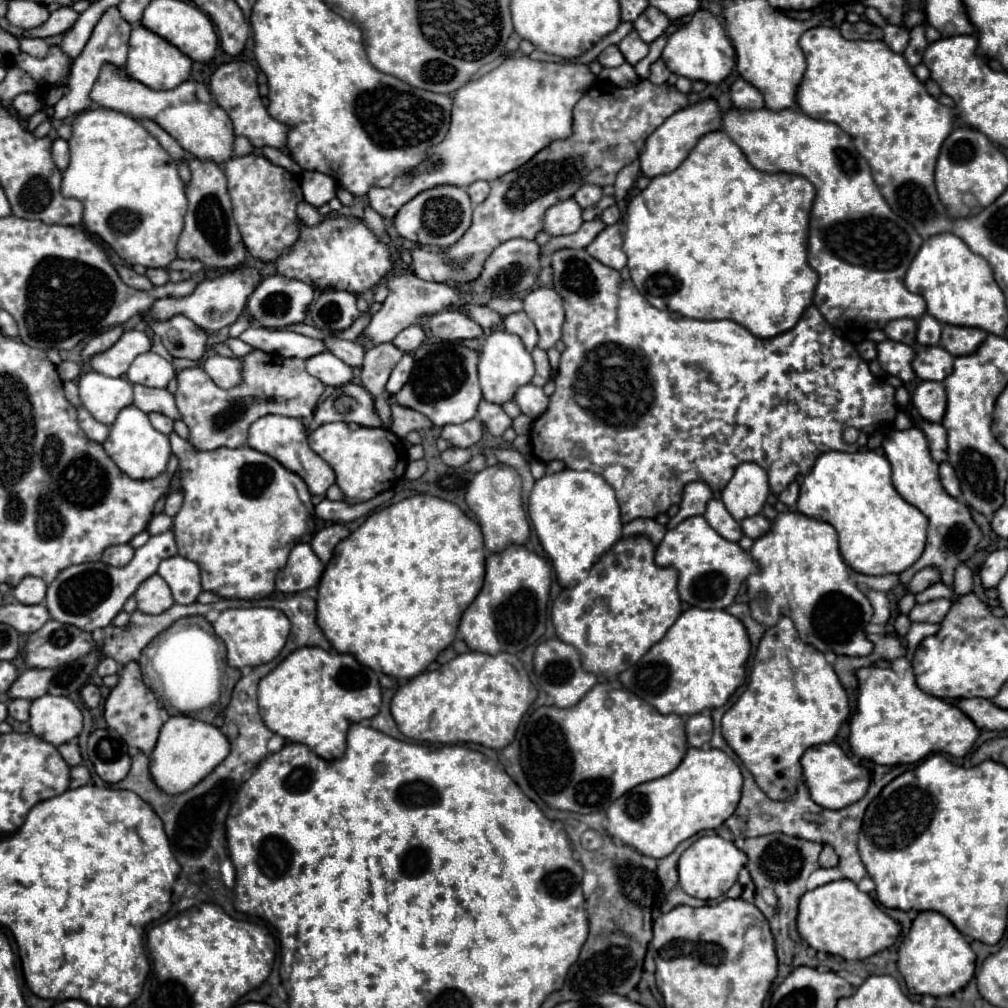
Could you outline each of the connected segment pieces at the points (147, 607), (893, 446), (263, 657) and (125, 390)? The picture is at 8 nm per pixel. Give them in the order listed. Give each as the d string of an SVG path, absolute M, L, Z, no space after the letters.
M158 574L146 578L134 592L134 598L136 598L138 610L144 614L162 614L174 604L170 588Z
M914 426L908 430L892 430L886 436L882 448L884 448L884 454L890 462L890 466L892 466L892 484L898 490L898 494L906 502L916 506L930 520L926 552L920 556L920 560L914 566L910 566L906 572L900 574L900 582L906 586L918 570L922 570L924 566L936 566L942 572L942 582L946 586L952 586L954 568L958 566L960 560L972 558L972 554L976 552L976 544L982 538L978 524L972 520L966 504L958 502L956 498L948 496L942 490L942 484L938 478L938 464L932 460L926 436L922 434L920 428Z
M230 608L224 610L214 622L214 630L226 644L228 664L234 668L244 668L260 666L274 660L286 644L290 622L284 612L278 612L274 608Z
M86 372L78 378L82 406L102 424L112 424L118 412L132 404L132 382L110 378L98 372Z

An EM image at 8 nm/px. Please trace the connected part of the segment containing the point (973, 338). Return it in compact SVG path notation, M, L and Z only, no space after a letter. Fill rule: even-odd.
M944 324L940 346L944 346L954 356L970 354L984 342L984 338L986 338L986 332L980 330L980 328Z

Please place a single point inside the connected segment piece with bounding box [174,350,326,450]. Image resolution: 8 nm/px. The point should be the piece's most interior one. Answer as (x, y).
(270, 384)

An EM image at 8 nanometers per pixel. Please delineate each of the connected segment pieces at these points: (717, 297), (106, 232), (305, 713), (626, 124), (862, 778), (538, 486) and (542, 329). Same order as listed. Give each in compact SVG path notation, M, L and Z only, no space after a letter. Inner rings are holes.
M714 130L710 134L704 134L698 144L690 150L688 158L670 174L662 174L650 180L648 188L636 194L628 208L626 208L626 232L624 232L624 244L622 250L628 256L628 268L634 286L638 292L656 308L668 310L668 312L678 312L684 318L694 318L694 320L732 320L752 332L756 338L774 338L790 328L796 326L800 320L802 312L812 304L814 288L818 284L818 274L808 266L808 214L814 202L814 186L798 174L768 174L756 170L746 156L740 152L740 148L728 138L726 132Z
M90 108L72 120L70 164L62 172L62 196L78 198L84 206L84 226L90 234L98 234L126 264L142 264L146 268L168 268L176 258L178 234L186 216L184 182L178 176L178 164L160 146L160 142L132 116L110 108Z
M302 646L288 654L258 684L258 704L266 726L290 740L306 744L324 760L342 758L350 724L378 714L382 702L378 674L356 662L352 654Z
M640 78L638 84L630 88L594 84L572 110L572 134L564 140L554 140L524 166L490 182L490 196L474 206L472 226L454 246L444 248L442 252L430 252L426 248L412 252L414 274L430 282L470 282L478 278L486 256L496 246L512 238L534 240L542 230L542 214L550 206L572 198L578 188L576 184L596 184L602 188L614 184L616 174L638 158L644 140L668 116L686 106L688 94L678 92L676 86L670 86L668 82L658 86ZM446 260L458 260L460 268L448 266Z
M818 744L808 748L800 758L800 766L810 798L814 798L814 802L818 802L822 808L830 808L830 810L846 808L858 802L866 794L870 784L870 772L854 764L838 744Z
M570 470L546 474L536 480L528 498L528 516L550 556L562 588L580 582L590 566L622 538L620 508L612 486L590 470Z
M540 286L524 296L524 312L538 330L538 348L552 348L560 340L560 330L564 324L562 298L552 288Z

